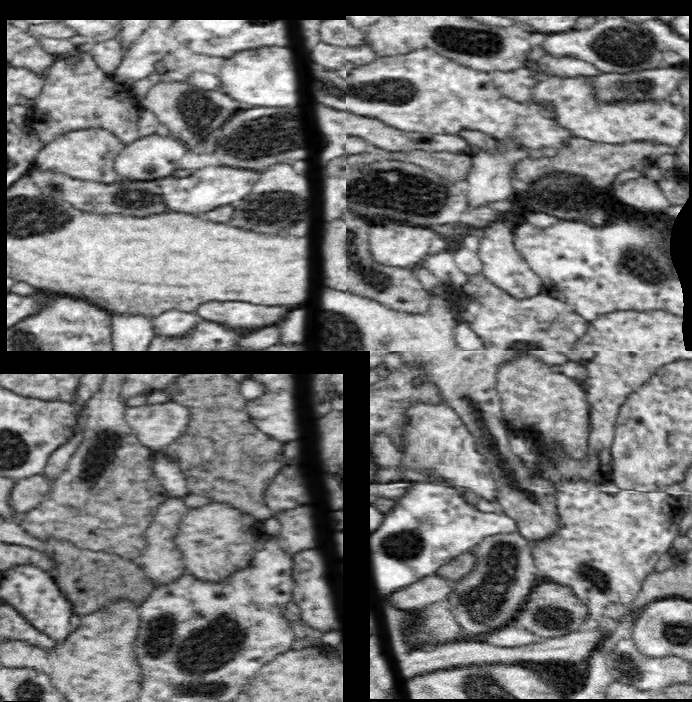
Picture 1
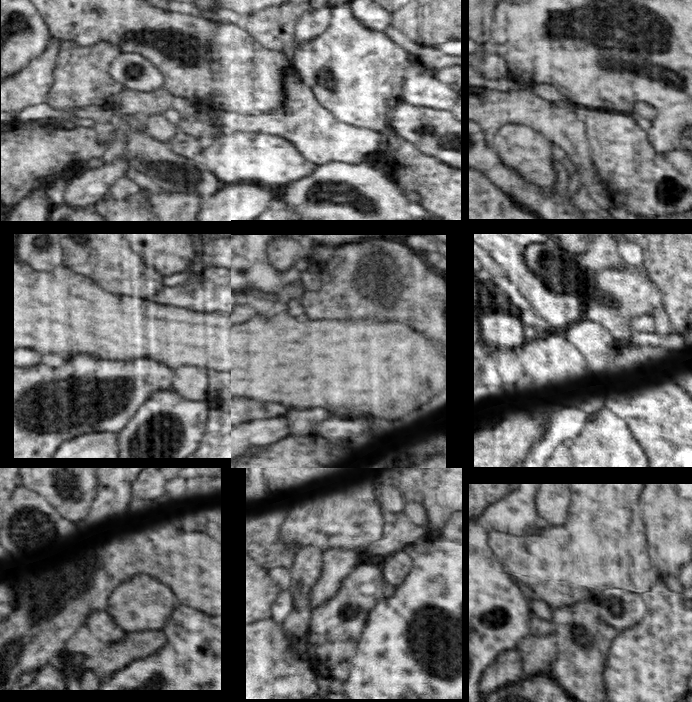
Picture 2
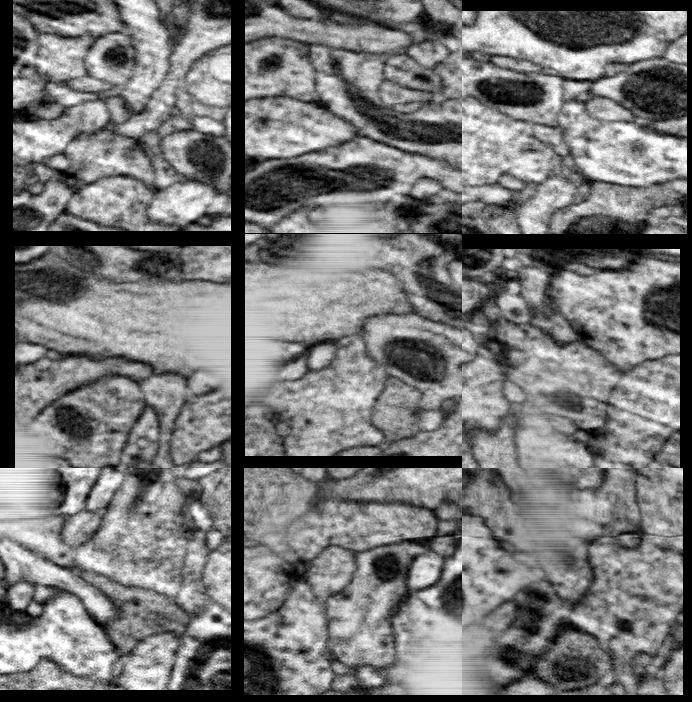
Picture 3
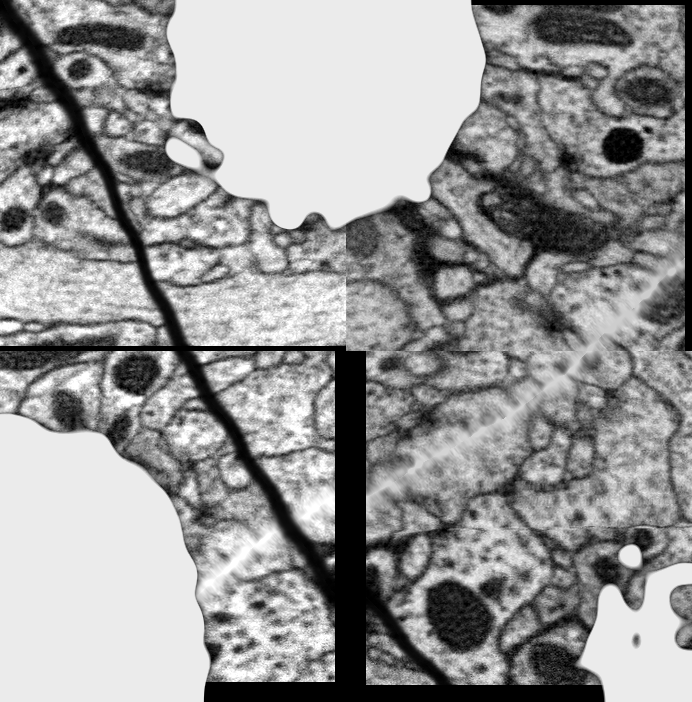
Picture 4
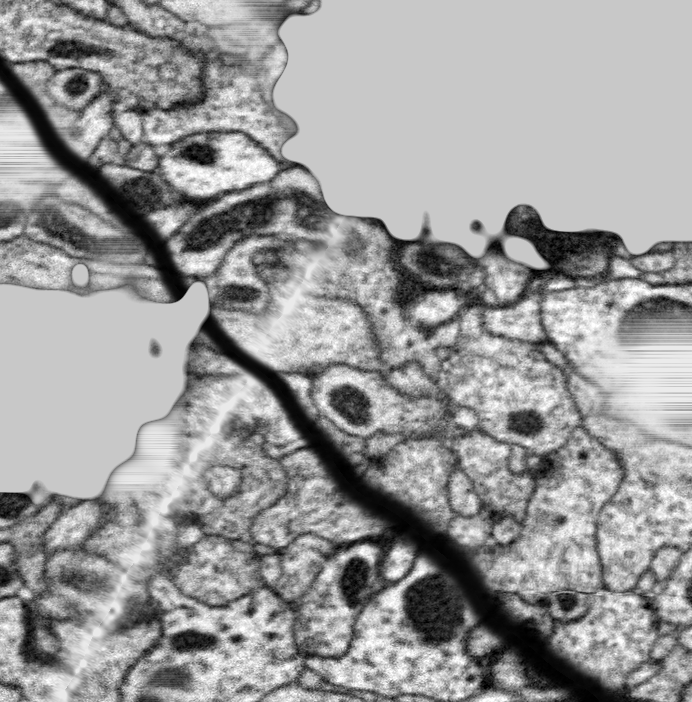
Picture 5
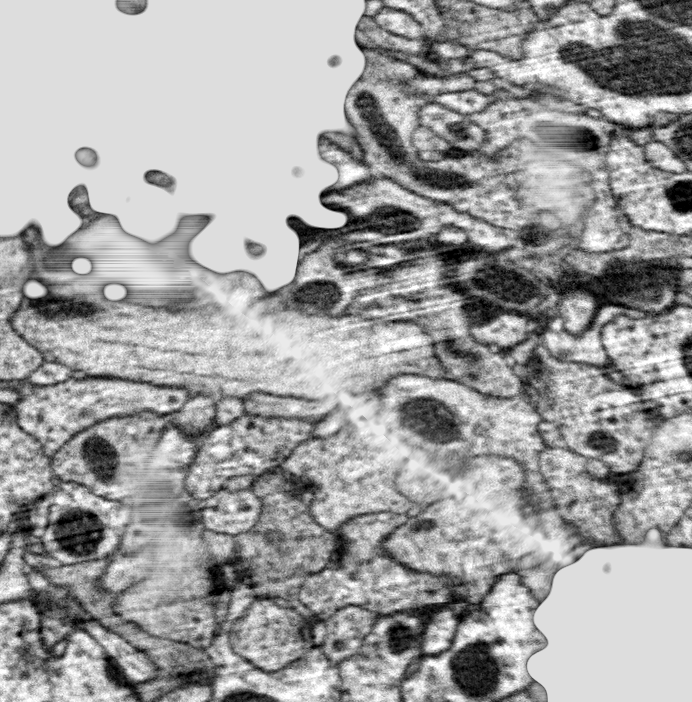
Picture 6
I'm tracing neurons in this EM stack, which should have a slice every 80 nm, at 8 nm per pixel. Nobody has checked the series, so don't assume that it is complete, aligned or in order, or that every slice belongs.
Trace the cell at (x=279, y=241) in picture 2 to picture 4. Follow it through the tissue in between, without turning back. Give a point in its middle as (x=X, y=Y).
(x=271, y=258)

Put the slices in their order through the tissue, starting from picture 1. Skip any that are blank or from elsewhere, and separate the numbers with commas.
1, 3, 6, 5, 4, 2

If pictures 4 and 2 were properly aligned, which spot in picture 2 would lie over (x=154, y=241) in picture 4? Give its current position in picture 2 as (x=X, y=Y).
(x=207, y=266)

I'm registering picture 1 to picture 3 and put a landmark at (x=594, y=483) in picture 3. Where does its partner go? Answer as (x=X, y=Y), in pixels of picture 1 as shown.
(x=570, y=435)

